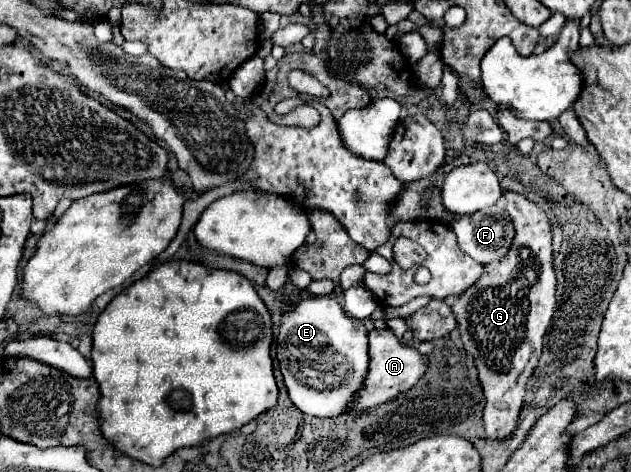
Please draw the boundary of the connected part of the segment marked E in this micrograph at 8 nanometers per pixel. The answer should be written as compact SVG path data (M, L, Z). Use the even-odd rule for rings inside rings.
M303 298L293 306L293 310L283 314L281 330L277 336L277 360L285 378L285 386L289 390L289 398L301 412L319 418L341 416L345 412L353 412L353 402L359 390L363 390L363 380L369 372L367 330L361 320L349 318L335 298Z

